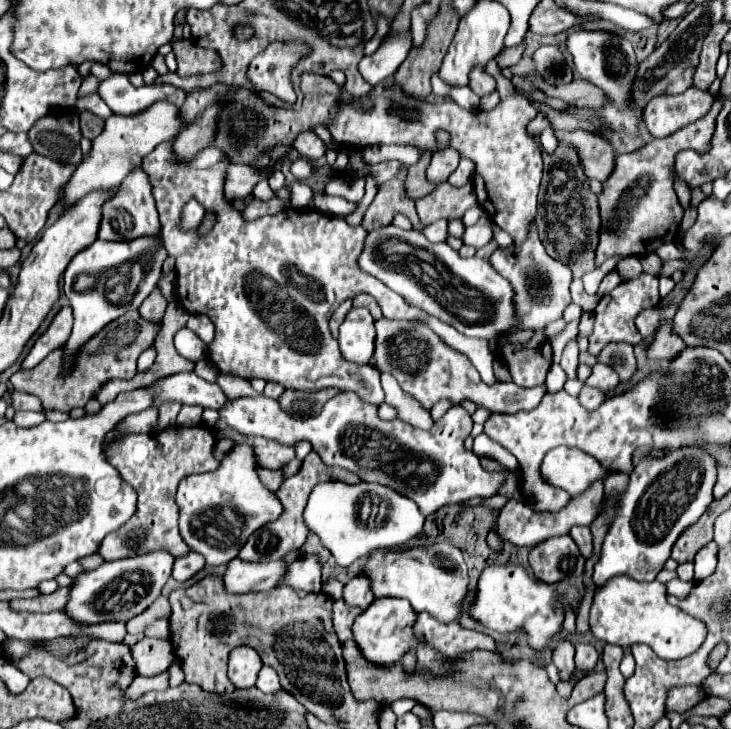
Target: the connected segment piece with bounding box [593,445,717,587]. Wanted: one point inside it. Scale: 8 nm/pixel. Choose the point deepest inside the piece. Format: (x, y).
(667, 494)

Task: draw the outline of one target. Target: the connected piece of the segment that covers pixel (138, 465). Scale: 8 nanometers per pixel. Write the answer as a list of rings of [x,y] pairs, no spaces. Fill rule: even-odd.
[[[177,425],[163,429],[159,433],[127,435],[109,447],[107,461],[119,471],[123,481],[135,487],[139,499],[137,499],[135,515],[115,533],[103,539],[99,553],[103,555],[105,561],[145,555],[157,549],[167,549],[173,557],[181,557],[189,553],[189,547],[183,543],[177,529],[179,507],[175,503],[175,493],[183,477],[215,471],[219,467],[219,461],[213,457],[213,447],[215,447],[213,433],[201,425],[199,427]]]

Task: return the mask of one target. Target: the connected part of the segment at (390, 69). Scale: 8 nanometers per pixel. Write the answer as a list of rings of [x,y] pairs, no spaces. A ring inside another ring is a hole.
[[[411,31],[387,33],[379,49],[373,55],[361,59],[358,65],[359,72],[371,85],[381,83],[385,77],[393,75],[399,69],[411,47],[413,47]]]

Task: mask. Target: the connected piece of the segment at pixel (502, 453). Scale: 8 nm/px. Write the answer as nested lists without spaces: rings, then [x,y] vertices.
[[[481,433],[481,435],[477,435],[473,439],[473,453],[477,457],[491,457],[491,459],[495,459],[503,469],[509,469],[509,471],[517,469],[515,457],[511,457],[509,451],[505,451],[499,443],[491,441],[485,433]]]

